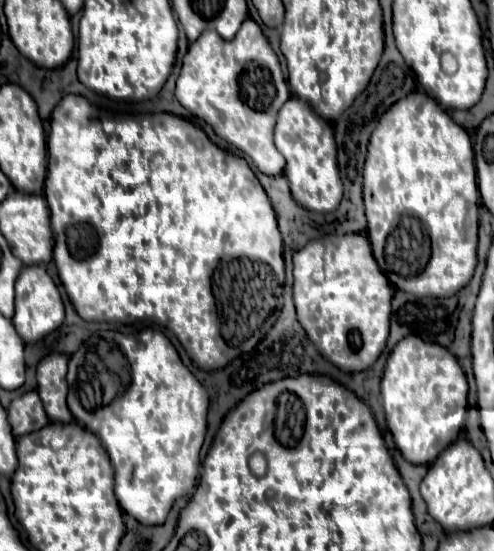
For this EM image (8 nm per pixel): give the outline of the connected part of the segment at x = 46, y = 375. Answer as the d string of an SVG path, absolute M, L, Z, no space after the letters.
M51 353L37 365L37 391L51 421L69 423L73 415L67 407L67 357L65 353Z

